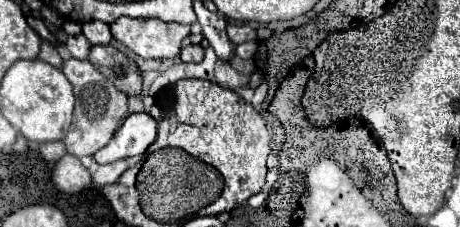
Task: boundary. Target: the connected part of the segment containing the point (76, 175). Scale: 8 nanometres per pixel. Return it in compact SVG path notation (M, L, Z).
M65 154L53 170L53 182L63 192L81 192L91 186L91 174L79 158Z

